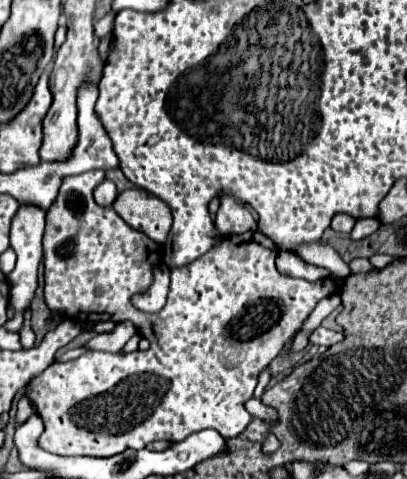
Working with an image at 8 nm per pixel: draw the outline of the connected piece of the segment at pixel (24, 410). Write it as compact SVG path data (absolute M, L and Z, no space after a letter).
M20 396L20 400L18 400L18 414L16 414L16 422L22 424L22 422L26 422L32 414L34 414L34 406L32 406L32 402L30 402L26 396Z

